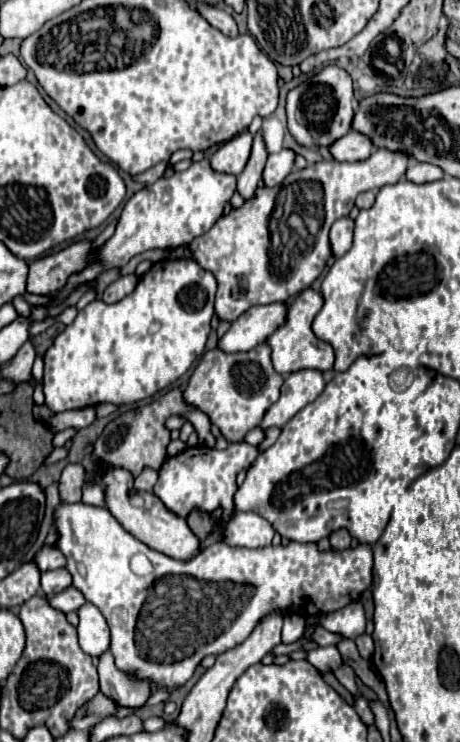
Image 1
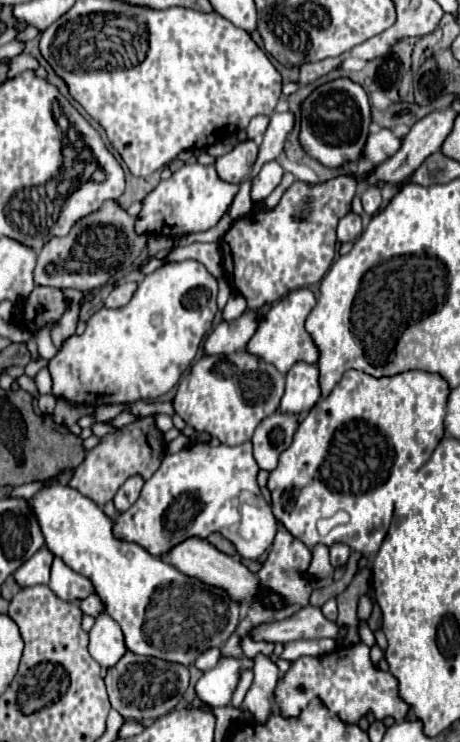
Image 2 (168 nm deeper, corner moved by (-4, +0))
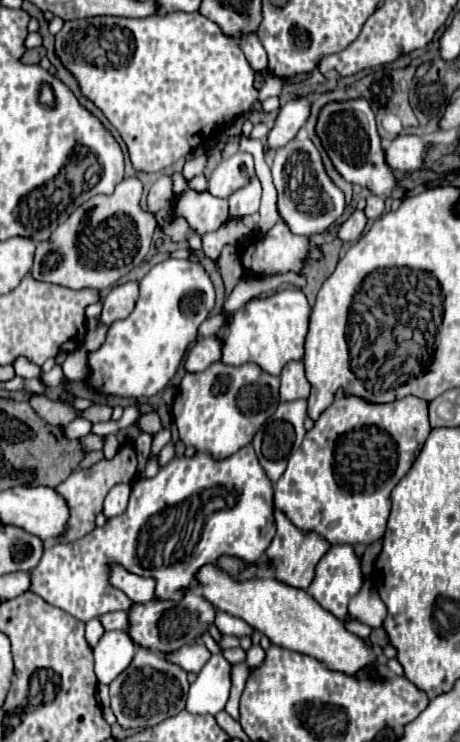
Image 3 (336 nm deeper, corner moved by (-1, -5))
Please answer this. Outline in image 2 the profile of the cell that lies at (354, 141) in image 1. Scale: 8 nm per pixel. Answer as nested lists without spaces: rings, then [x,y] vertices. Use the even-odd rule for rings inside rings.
[[[383,128],[381,132],[367,136],[361,158],[367,162],[373,162],[373,164],[381,164],[389,156],[393,156],[399,150],[399,146],[401,146],[401,138],[393,136],[391,130]]]

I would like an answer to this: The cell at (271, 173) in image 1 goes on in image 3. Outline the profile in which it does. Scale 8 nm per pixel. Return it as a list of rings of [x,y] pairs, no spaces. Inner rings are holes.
[[[252,179],[246,187],[242,187],[240,191],[234,191],[228,197],[228,213],[234,219],[242,219],[246,215],[252,215],[258,211],[260,207],[260,195],[262,195],[262,187],[258,179]]]

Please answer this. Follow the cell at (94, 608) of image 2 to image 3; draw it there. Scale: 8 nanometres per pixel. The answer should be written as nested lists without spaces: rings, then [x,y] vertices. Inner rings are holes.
[[[126,611],[106,613],[100,617],[100,621],[106,631],[128,631],[128,613]]]

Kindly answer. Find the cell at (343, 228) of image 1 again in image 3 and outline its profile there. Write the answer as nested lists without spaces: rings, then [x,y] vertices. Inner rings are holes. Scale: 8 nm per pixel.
[[[356,209],[346,221],[344,221],[344,225],[340,227],[340,231],[338,231],[338,237],[342,239],[342,241],[348,241],[348,243],[354,243],[362,233],[364,233],[364,229],[366,229],[366,215],[364,215],[364,211],[360,211],[360,209]]]

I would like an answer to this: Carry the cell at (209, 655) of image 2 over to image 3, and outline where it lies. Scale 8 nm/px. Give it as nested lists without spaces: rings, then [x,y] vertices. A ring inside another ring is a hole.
[[[192,643],[192,647],[180,647],[180,651],[176,651],[176,655],[162,653],[162,657],[168,659],[170,663],[176,663],[184,671],[198,673],[204,667],[204,663],[210,659],[210,651],[206,649],[204,643]]]

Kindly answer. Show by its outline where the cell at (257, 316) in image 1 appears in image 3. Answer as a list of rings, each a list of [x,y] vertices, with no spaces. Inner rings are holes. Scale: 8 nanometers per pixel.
[[[202,337],[196,341],[196,345],[188,351],[184,369],[188,373],[200,373],[204,371],[210,363],[220,361],[220,351],[222,351],[222,341],[212,337]]]

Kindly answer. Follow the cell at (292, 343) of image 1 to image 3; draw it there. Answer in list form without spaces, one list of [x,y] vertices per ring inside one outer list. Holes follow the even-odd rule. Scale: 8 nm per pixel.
[[[282,289],[270,297],[250,299],[236,311],[228,325],[228,333],[222,341],[220,361],[226,365],[256,363],[270,375],[280,375],[288,361],[300,361],[304,357],[304,339],[308,333],[310,305],[300,289]]]

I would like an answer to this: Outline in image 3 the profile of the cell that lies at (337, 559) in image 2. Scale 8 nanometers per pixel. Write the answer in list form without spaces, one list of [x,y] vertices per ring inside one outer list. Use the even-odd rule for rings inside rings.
[[[344,543],[344,545],[332,545],[328,549],[328,553],[318,561],[316,571],[314,571],[314,579],[306,591],[326,611],[336,615],[340,621],[350,621],[352,617],[348,615],[348,603],[362,589],[362,583],[364,583],[364,575],[362,575],[362,567],[360,567],[360,557],[354,553],[352,545]]]

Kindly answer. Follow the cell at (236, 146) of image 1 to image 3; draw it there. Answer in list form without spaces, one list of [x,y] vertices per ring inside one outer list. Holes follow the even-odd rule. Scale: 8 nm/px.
[[[238,151],[236,155],[224,159],[208,179],[208,191],[214,197],[230,197],[240,187],[254,179],[254,159],[250,153]]]

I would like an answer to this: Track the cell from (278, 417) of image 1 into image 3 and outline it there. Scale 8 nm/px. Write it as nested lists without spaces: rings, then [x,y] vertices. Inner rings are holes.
[[[290,361],[284,365],[280,373],[280,401],[294,401],[294,399],[306,399],[310,393],[310,383],[304,375],[304,363],[302,361]]]

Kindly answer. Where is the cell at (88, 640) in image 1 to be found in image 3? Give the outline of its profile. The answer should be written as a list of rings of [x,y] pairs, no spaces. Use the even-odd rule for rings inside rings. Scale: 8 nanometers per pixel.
[[[106,631],[100,643],[94,647],[94,671],[100,683],[110,685],[120,671],[132,663],[132,655],[136,653],[136,647],[128,633],[122,631]]]

